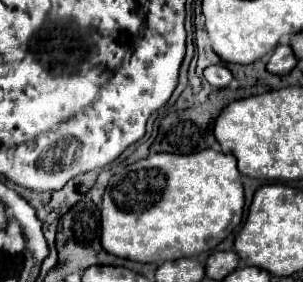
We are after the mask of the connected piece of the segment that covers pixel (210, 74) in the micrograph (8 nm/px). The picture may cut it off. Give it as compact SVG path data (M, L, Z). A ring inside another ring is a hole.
M210 65L210 67L206 67L206 69L204 69L204 77L206 77L206 81L208 81L212 87L216 87L216 89L228 87L230 81L234 79L232 73L230 73L230 69L224 67L224 65Z

